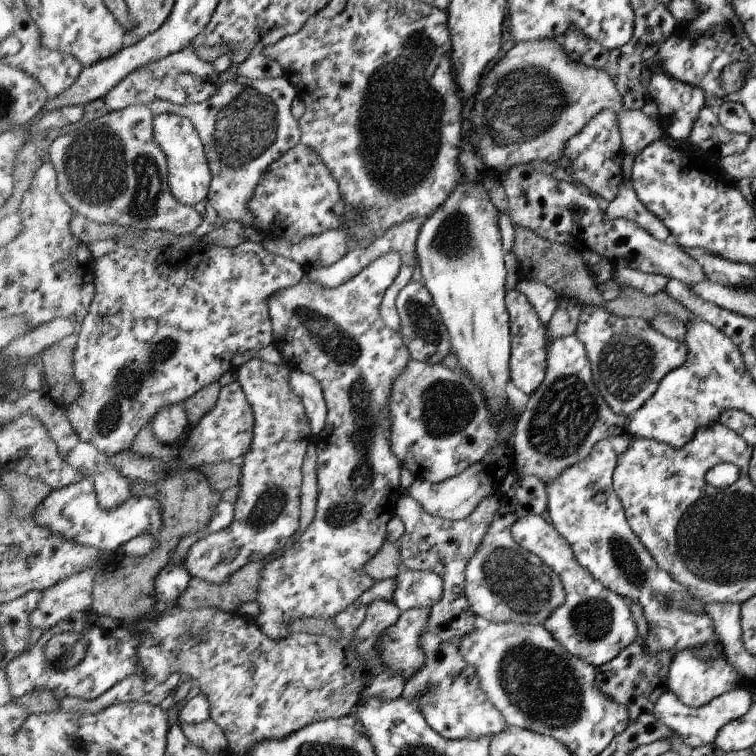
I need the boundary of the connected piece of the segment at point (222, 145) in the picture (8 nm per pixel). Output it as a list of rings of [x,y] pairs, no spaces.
[[[238,75],[235,80],[222,84],[220,90],[206,102],[180,105],[170,100],[158,99],[152,104],[157,116],[176,113],[191,118],[195,122],[205,141],[206,152],[209,154],[213,169],[214,180],[208,199],[224,220],[240,222],[245,229],[245,236],[250,241],[261,242],[265,239],[265,236],[254,226],[254,213],[250,212],[248,207],[250,198],[254,196],[258,183],[269,171],[269,167],[301,142],[300,121],[294,118],[291,111],[292,102],[298,95],[296,86],[287,77],[250,79]]]

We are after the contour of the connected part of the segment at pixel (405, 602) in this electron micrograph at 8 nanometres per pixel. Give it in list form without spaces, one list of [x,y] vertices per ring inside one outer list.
[[[401,567],[395,580],[396,590],[392,600],[401,612],[432,608],[442,598],[443,580],[433,572]]]

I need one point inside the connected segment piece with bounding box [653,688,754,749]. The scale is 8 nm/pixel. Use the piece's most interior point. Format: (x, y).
(699, 726)

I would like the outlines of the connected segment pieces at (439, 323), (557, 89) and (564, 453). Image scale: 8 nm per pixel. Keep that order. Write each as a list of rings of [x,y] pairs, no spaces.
[[[410,282],[400,292],[397,299],[397,311],[400,315],[400,333],[409,347],[410,356],[418,361],[440,364],[452,352],[452,337],[446,328],[440,309],[434,304],[433,295],[420,282]]]
[[[534,40],[534,42],[526,44],[515,44],[515,46],[494,65],[494,68],[490,68],[490,72],[486,72],[486,76],[481,80],[480,92],[474,96],[474,106],[472,106],[468,118],[470,118],[470,128],[474,128],[474,132],[478,135],[478,154],[480,154],[482,160],[484,160],[484,166],[486,166],[489,181],[491,181],[500,179],[502,172],[515,164],[532,163],[532,160],[558,162],[563,156],[562,152],[565,151],[565,144],[568,143],[574,135],[577,135],[594,116],[600,115],[602,111],[610,110],[610,108],[618,114],[619,121],[621,122],[621,139],[624,141],[626,152],[638,154],[644,151],[650,143],[662,138],[664,129],[658,121],[648,117],[644,114],[642,109],[637,111],[625,109],[624,97],[621,95],[621,91],[617,88],[616,82],[609,73],[604,72],[602,69],[591,69],[590,65],[580,64],[577,60],[570,60],[570,57],[566,54],[565,48],[559,40]]]
[[[575,334],[562,338],[552,338],[548,344],[548,370],[545,380],[536,392],[529,396],[524,412],[519,414],[514,434],[510,440],[513,447],[513,470],[519,476],[537,476],[544,482],[556,480],[562,472],[569,471],[574,464],[581,463],[601,440],[616,435],[630,435],[630,416],[622,416],[610,408],[608,402],[598,392],[593,380],[588,353],[584,342]]]

